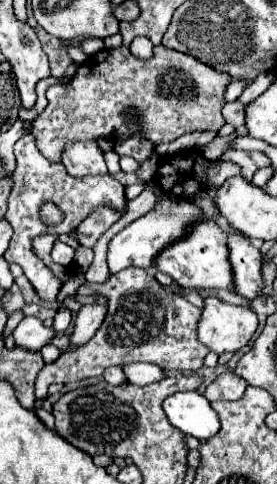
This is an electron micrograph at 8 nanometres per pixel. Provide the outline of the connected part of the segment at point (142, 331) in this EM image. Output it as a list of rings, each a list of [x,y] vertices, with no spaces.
[[[126,268],[102,284],[84,284],[82,290],[98,290],[108,296],[108,314],[88,344],[62,354],[54,364],[40,370],[34,386],[36,400],[44,400],[48,386],[54,382],[68,384],[84,378],[102,378],[106,366],[150,362],[162,370],[196,372],[202,368],[208,348],[196,338],[200,310],[186,298],[168,294],[146,270]]]

